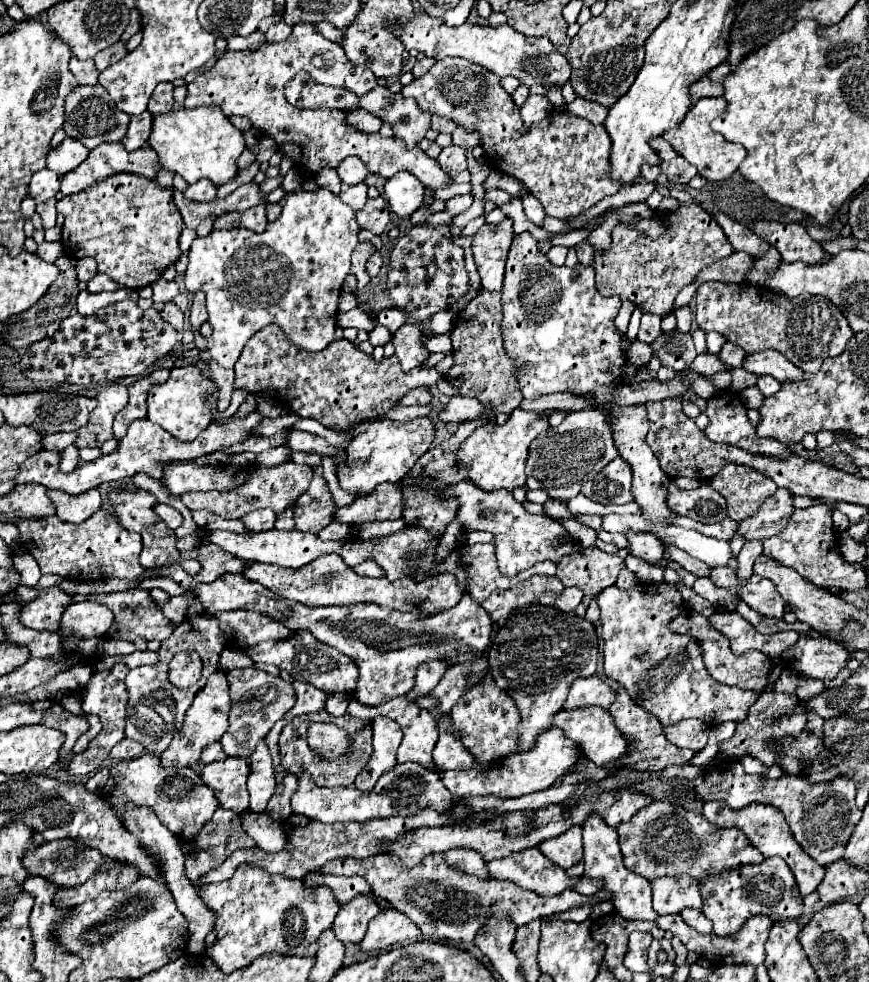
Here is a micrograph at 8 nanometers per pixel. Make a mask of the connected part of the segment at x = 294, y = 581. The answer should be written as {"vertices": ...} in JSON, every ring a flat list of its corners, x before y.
{"vertices":[[336,554,320,556,302,568,278,568,278,566,254,562,248,570,244,570,244,576,248,580,264,584,274,594,300,602,304,606,332,606,332,604,348,606,348,604,358,604,358,602,372,602,378,606,398,608,402,612,410,612,422,618,450,610,462,598,462,592,458,592,458,584,454,584,450,576,436,576,434,580,424,580,424,582,414,582,410,578,390,582,384,576,366,578,366,576,356,574,350,566,346,566,346,562]]}

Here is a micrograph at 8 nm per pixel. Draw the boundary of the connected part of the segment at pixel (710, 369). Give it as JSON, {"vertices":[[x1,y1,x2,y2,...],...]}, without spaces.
{"vertices":[[704,352,704,354,698,354,694,364,690,364,690,370,696,370,700,374,706,374,706,376,712,376,716,372,730,372,730,368,714,354,710,352]]}

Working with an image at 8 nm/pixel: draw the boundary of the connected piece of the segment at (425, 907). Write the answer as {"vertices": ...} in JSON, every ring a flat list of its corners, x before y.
{"vertices":[[382,852,362,860,356,858,330,860,330,864,324,864,318,872,340,874,340,876,362,876,370,884,374,896,388,900,396,910,406,914,422,930,424,936,454,940,458,942,458,946,474,944,478,930,496,912,506,912,510,920,516,926,520,926,542,916,560,914,570,908,590,906,590,902,594,900,594,896,584,896,574,888,566,888,562,894,556,896,538,896,530,890,518,888,510,880,490,880,490,878,482,880,476,876,468,876,464,872,458,872,456,868,450,868,442,860,442,854,430,854,420,864,406,868,398,860,398,856]]}

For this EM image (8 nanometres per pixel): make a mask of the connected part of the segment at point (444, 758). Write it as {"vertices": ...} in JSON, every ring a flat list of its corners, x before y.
{"vertices":[[450,714,444,716,442,720,438,720,438,742,436,748,432,752,432,760,436,764,438,770,466,770,474,766,474,758,470,756,470,752,466,752,466,748,462,748,462,742,452,736,448,732,452,724]]}

